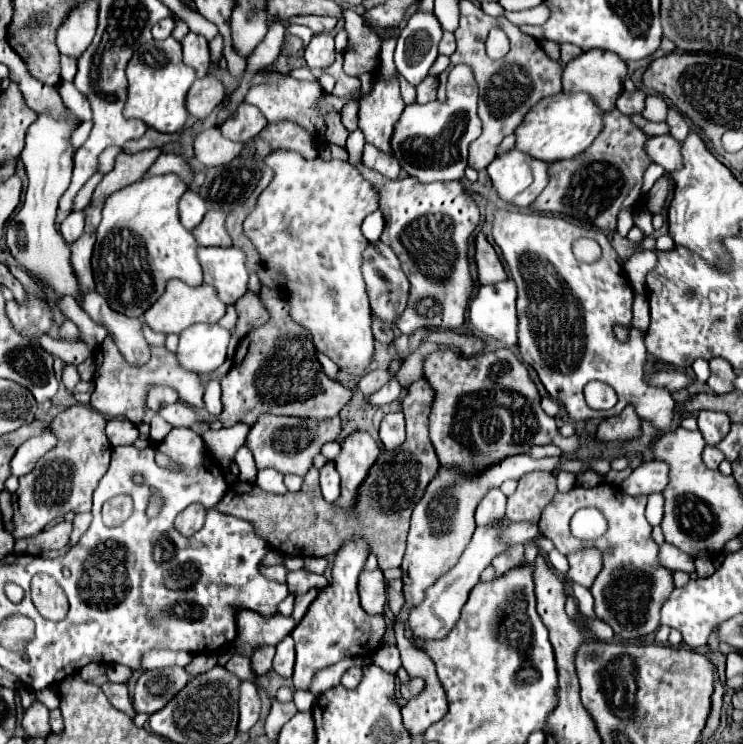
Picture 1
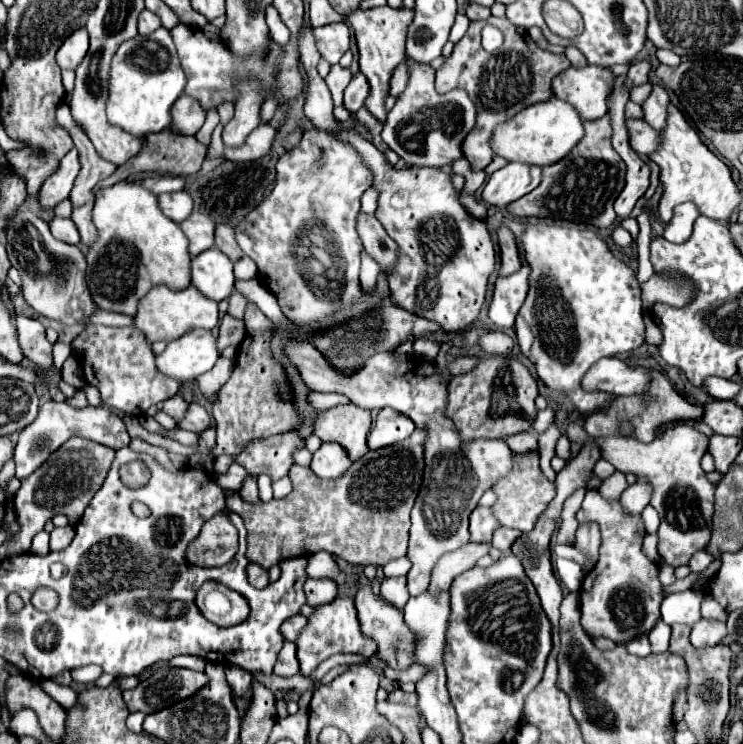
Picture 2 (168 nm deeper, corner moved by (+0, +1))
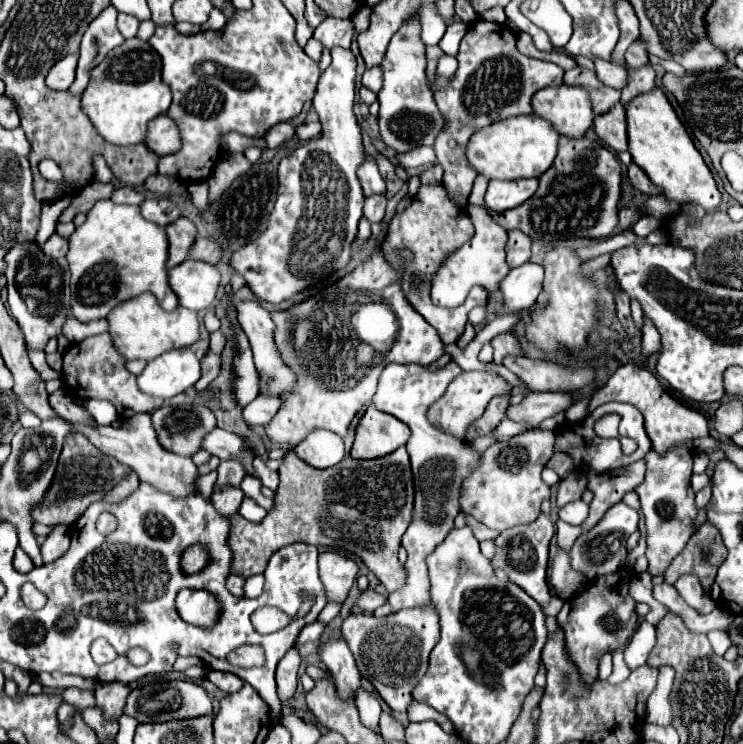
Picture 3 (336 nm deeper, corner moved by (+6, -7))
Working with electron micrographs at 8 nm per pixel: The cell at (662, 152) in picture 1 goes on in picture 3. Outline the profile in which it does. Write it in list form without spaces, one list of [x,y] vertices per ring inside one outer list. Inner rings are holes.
[[[616,104],[616,108],[610,108],[608,112],[596,116],[592,128],[604,146],[608,146],[616,152],[628,150],[626,112],[624,112],[622,104]]]

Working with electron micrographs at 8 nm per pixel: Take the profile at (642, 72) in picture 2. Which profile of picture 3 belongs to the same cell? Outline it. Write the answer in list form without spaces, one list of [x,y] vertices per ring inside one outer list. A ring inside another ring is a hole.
[[[636,40],[634,44],[630,44],[628,52],[626,52],[626,60],[632,68],[638,68],[638,66],[644,66],[648,64],[648,50],[644,48],[644,40]]]

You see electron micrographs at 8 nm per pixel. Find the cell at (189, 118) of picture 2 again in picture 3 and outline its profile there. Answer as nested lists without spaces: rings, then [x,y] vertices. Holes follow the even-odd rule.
[[[162,114],[148,124],[148,136],[144,136],[144,144],[148,144],[152,152],[160,152],[160,156],[164,156],[180,148],[180,132],[176,124]]]

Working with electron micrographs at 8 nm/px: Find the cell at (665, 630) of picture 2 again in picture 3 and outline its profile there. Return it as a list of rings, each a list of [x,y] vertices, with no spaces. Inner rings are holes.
[[[642,620],[638,624],[638,630],[632,634],[632,638],[628,640],[628,644],[624,648],[624,660],[630,670],[636,670],[638,666],[646,664],[646,658],[650,654],[648,650],[652,650],[654,640],[656,640],[654,626],[650,622]]]

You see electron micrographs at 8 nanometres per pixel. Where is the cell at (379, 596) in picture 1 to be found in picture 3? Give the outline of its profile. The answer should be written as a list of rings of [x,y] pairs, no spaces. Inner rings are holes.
[[[428,604],[426,608],[402,610],[402,618],[400,616],[374,618],[370,614],[350,614],[342,622],[340,638],[352,650],[362,678],[366,678],[376,688],[380,698],[394,712],[406,712],[414,700],[412,688],[424,676],[428,668],[428,656],[440,638],[438,614],[432,604]],[[384,624],[388,624],[390,628],[376,630]],[[392,626],[400,626],[400,628],[392,628]]]

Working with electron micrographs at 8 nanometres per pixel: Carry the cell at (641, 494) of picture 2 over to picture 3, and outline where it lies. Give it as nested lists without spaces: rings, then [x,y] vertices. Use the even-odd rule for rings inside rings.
[[[618,502],[616,506],[612,506],[604,514],[604,518],[594,528],[590,528],[588,532],[582,532],[576,538],[576,542],[570,548],[570,566],[578,574],[586,576],[588,580],[594,580],[598,576],[606,576],[606,574],[618,572],[620,566],[624,564],[624,558],[626,558],[628,534],[632,534],[634,530],[638,530],[638,512],[632,510],[630,506]]]

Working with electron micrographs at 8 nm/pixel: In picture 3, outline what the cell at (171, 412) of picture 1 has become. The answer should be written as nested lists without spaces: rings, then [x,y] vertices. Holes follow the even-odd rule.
[[[216,428],[212,430],[204,442],[202,442],[202,448],[208,450],[210,454],[218,456],[220,460],[228,460],[232,456],[240,456],[244,460],[244,468],[248,468],[248,474],[254,476],[254,468],[252,468],[252,460],[256,458],[252,450],[248,450],[244,446],[244,440],[238,436],[238,434],[232,434],[232,432],[226,432],[222,428]]]

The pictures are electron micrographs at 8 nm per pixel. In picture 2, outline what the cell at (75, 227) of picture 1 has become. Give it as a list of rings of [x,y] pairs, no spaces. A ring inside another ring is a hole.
[[[54,218],[52,222],[50,222],[50,230],[52,230],[52,234],[58,238],[58,240],[62,240],[62,242],[66,242],[66,244],[78,244],[80,242],[80,236],[78,236],[78,230],[74,228],[74,222],[70,220],[70,218]]]

